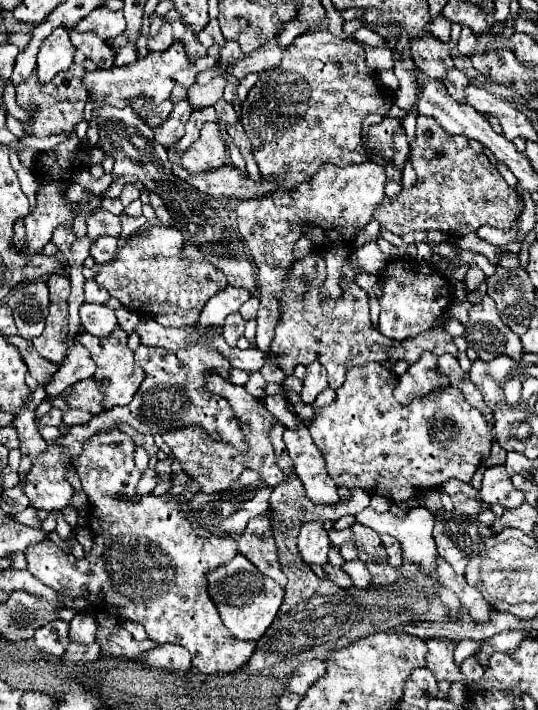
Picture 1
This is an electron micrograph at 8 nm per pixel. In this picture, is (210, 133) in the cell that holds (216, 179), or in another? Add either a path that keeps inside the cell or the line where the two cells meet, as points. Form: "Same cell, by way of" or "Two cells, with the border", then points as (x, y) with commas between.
Two cells, with the border (178, 161), (180, 165), (183, 166), (183, 168), (186, 168), (189, 172), (192, 173), (198, 171), (206, 171), (206, 169), (219, 169), (226, 165)

